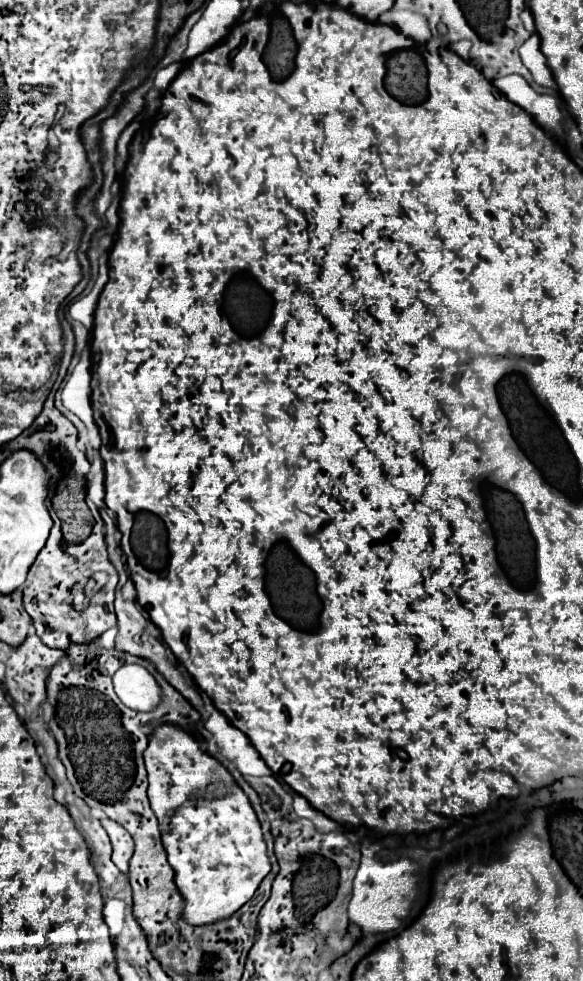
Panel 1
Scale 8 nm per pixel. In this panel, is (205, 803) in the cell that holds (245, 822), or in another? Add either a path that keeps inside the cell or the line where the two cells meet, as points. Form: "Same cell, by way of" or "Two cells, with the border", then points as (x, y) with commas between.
Same cell, by way of (223, 810)

